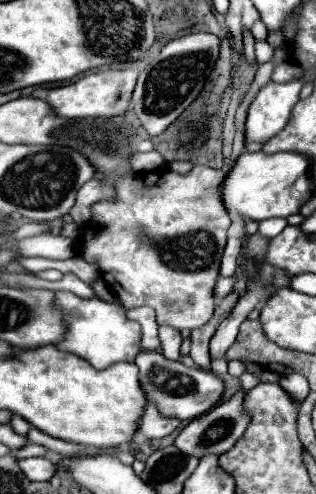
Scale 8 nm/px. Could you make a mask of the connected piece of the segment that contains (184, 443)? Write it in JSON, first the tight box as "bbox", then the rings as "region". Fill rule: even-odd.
{"bbox":[174,392,250,458],"region":[[[236,392],[230,400],[214,406],[210,412],[202,414],[200,418],[194,418],[178,434],[178,438],[174,440],[174,446],[180,452],[184,452],[188,456],[194,456],[194,458],[202,458],[206,454],[216,454],[216,456],[224,454],[226,450],[230,450],[236,444],[236,440],[244,434],[244,430],[246,430],[246,426],[250,422],[250,416],[246,416],[242,404],[244,404],[244,392]]]}

